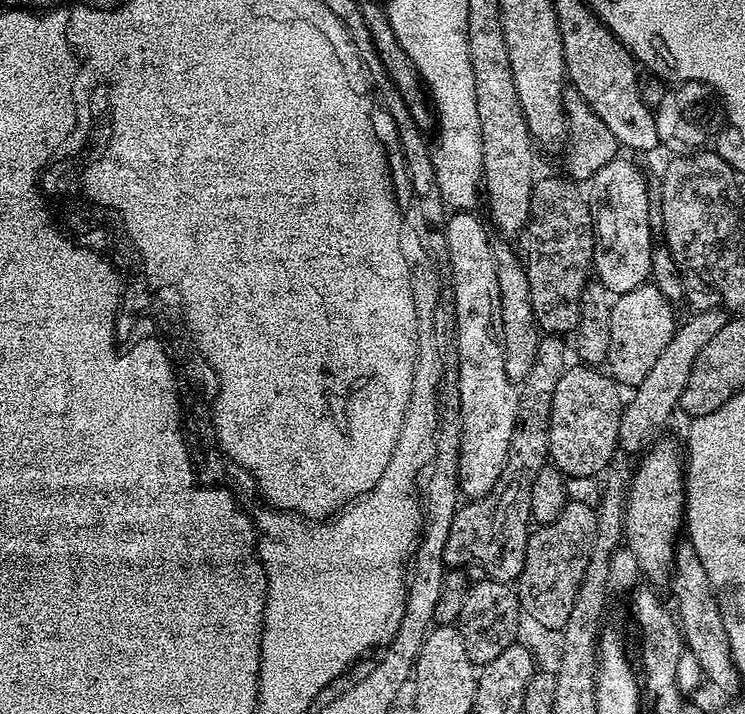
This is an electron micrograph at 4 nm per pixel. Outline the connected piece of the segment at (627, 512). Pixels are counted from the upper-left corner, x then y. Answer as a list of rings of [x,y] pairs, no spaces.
[[[665,442],[657,443],[655,446],[648,449],[647,452],[643,453],[639,457],[640,465],[636,468],[636,473],[633,474],[632,480],[630,476],[630,483],[627,485],[626,488],[626,503],[624,505],[624,540],[626,541],[626,548],[628,544],[628,548],[632,551],[632,556],[636,559],[636,564],[638,567],[641,568],[642,571],[645,572],[646,575],[649,576],[650,579],[653,580],[651,583],[653,585],[660,584],[669,579],[672,575],[672,564],[676,560],[676,545],[678,543],[678,537],[676,535],[681,535],[682,529],[685,527],[686,524],[686,497],[684,494],[684,482],[686,479],[686,468],[685,465],[682,463],[682,456],[675,452],[674,449],[671,448],[670,445],[664,444]]]

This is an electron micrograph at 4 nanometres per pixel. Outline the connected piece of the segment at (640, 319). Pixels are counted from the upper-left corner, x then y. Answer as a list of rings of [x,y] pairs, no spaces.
[[[651,282],[629,292],[621,292],[613,299],[612,313],[610,314],[610,346],[608,347],[606,368],[617,385],[632,390],[642,382],[642,378],[646,378],[646,374],[650,374],[650,369],[654,367],[654,361],[660,357],[662,350],[666,350],[666,345],[670,343],[670,338],[677,330],[676,311],[673,304],[662,294],[662,290],[658,290],[656,285]]]

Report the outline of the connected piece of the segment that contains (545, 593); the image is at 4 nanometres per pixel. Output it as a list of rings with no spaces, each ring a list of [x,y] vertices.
[[[568,500],[554,522],[537,527],[526,542],[524,568],[514,589],[520,600],[520,611],[537,624],[537,629],[559,633],[570,618],[570,609],[582,586],[582,574],[586,574],[586,562],[592,556],[592,543],[596,537],[596,513],[593,506]]]

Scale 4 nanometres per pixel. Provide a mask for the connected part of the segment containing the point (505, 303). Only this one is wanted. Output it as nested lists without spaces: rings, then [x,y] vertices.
[[[497,247],[495,253],[504,339],[502,362],[506,362],[506,378],[510,378],[512,384],[519,386],[524,383],[526,374],[534,370],[534,358],[538,354],[542,333],[534,318],[534,306],[530,306],[530,282],[526,278],[525,261],[521,257],[519,260],[508,248]]]

